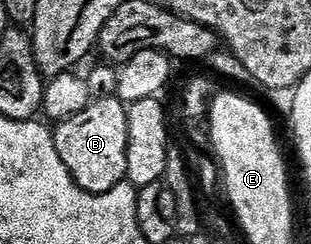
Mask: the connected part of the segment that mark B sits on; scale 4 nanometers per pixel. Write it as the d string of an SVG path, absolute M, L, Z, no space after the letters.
M118 97L103 99L100 103L92 102L83 112L79 112L69 119L60 122L53 131L55 144L65 161L65 165L71 170L71 175L79 184L95 195L104 195L106 191L112 191L120 183L127 179L129 169L129 157L127 150L130 145L130 123L128 104Z

